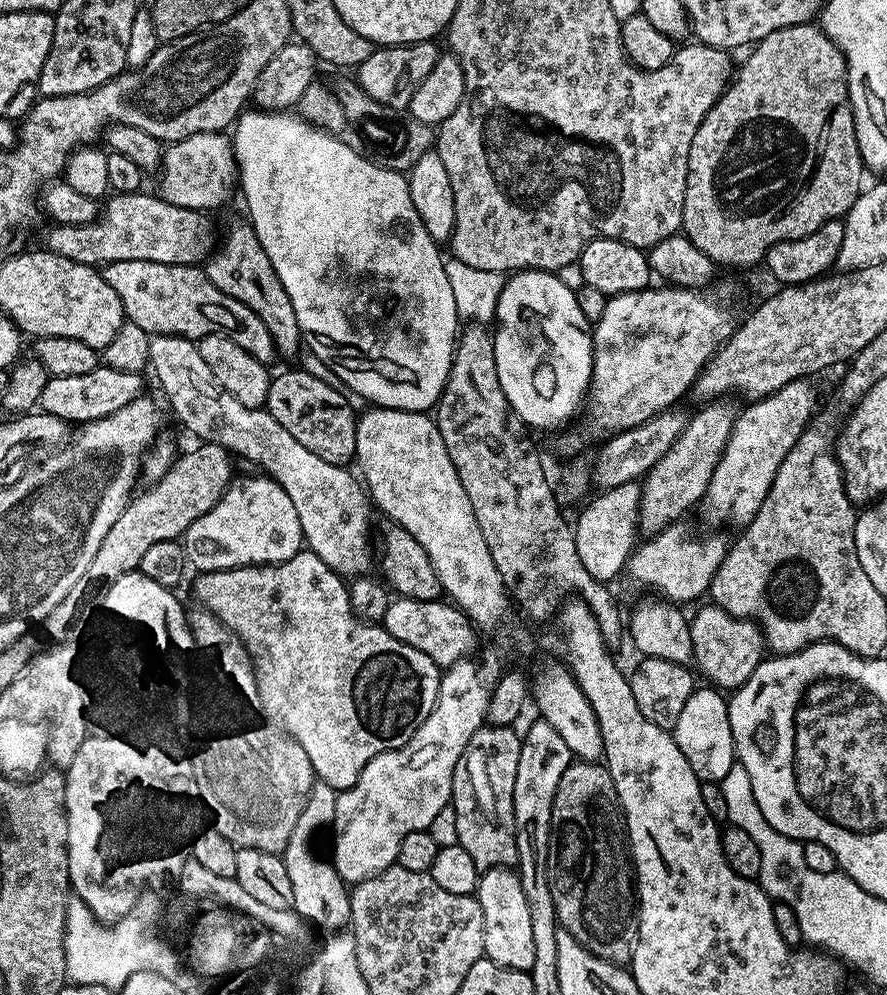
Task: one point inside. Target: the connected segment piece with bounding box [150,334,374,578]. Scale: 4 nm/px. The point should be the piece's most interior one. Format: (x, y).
(333, 505)

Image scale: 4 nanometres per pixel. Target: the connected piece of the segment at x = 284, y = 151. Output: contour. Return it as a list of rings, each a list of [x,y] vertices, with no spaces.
[[[288,110],[245,111],[234,125],[235,132],[236,136],[231,137],[231,142],[236,153],[238,188],[239,191],[240,188],[244,191],[244,204],[248,207],[247,219],[262,250],[266,250],[266,258],[270,258],[278,278],[282,278],[286,294],[290,294],[290,303],[294,305],[294,314],[298,314],[298,326],[303,333],[302,340],[307,351],[322,358],[322,362],[330,366],[334,374],[338,374],[341,385],[349,393],[357,392],[358,395],[365,396],[369,405],[401,408],[407,412],[428,412],[435,409],[448,381],[461,319],[454,306],[454,290],[450,290],[450,278],[446,278],[445,257],[440,256],[441,245],[434,243],[430,234],[426,234],[426,226],[422,226],[422,218],[418,218],[418,210],[414,210],[414,202],[410,202],[407,175],[403,171],[385,168],[383,163],[376,161],[375,164],[374,161],[367,160],[362,153],[355,152],[346,141],[340,140],[344,138],[325,132],[323,128],[314,124],[308,124],[299,114],[293,114]]]

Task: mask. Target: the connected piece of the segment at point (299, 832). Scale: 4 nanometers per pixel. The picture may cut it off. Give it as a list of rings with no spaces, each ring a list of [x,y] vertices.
[[[319,782],[313,783],[306,806],[302,814],[298,814],[298,826],[290,834],[290,842],[284,847],[282,859],[286,866],[286,875],[290,878],[290,887],[294,890],[294,902],[292,908],[301,920],[309,925],[317,924],[320,928],[330,928],[328,930],[340,930],[345,927],[352,919],[352,901],[350,899],[349,889],[344,880],[336,873],[335,866],[331,859],[320,849],[320,843],[325,843],[326,833],[331,829],[334,822],[334,810],[336,809],[337,792],[330,786]]]

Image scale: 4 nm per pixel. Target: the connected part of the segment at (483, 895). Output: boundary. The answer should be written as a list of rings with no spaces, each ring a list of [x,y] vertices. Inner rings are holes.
[[[490,868],[481,875],[474,893],[482,906],[484,923],[484,955],[487,959],[531,973],[534,966],[534,926],[530,926],[530,906],[526,906],[526,894],[522,894],[522,882],[512,868]]]

